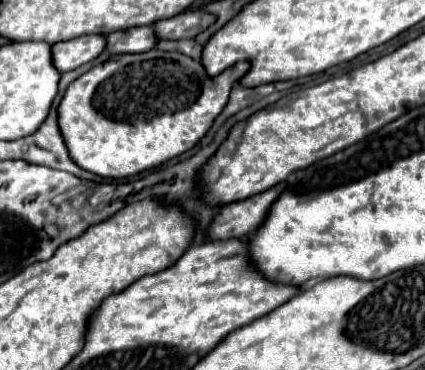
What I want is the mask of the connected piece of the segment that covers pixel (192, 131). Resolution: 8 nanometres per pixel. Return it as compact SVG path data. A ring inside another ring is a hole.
M146 51L114 55L106 63L92 67L68 89L58 107L58 123L68 145L70 157L82 169L100 177L122 179L138 175L146 169L158 167L188 149L192 149L212 127L214 119L228 103L228 95L236 81L240 81L250 69L248 61L240 61L228 67L224 73L210 77L200 61L186 57L178 51Z

